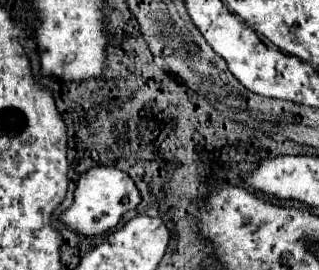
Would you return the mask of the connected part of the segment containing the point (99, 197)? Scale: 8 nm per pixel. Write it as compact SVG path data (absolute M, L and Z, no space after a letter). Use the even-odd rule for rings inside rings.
M96 165L80 175L74 191L74 201L60 215L60 221L78 235L96 237L114 229L120 223L122 215L130 209L136 209L138 203L140 203L140 191L128 173L112 165Z

